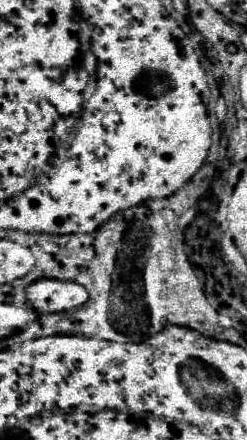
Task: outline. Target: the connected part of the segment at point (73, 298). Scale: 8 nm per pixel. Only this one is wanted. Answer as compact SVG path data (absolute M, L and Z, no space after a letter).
M41 279L31 289L31 299L43 313L55 313L65 309L77 309L89 301L89 291L73 281Z

